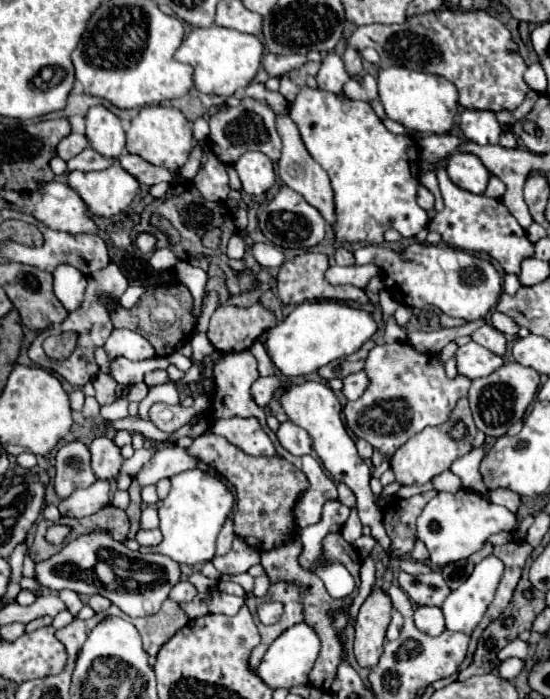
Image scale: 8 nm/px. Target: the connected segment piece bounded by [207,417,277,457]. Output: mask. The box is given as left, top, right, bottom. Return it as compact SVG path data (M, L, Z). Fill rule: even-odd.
M233 417L233 419L223 419L223 421L211 419L211 427L207 431L223 435L233 445L243 449L247 455L265 455L265 457L277 455L273 441L263 431L263 427L259 425L255 417L249 417L249 419Z

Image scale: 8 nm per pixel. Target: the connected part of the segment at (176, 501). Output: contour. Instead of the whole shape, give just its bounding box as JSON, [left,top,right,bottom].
[139,469,235,565]

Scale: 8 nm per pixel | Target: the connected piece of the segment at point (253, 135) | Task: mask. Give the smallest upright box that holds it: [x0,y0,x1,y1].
[209,97,283,165]

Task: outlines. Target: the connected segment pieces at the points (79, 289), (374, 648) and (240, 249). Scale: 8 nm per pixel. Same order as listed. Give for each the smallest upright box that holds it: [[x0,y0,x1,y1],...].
[[53,263,85,311],[355,585,393,667],[227,235,245,259]]

